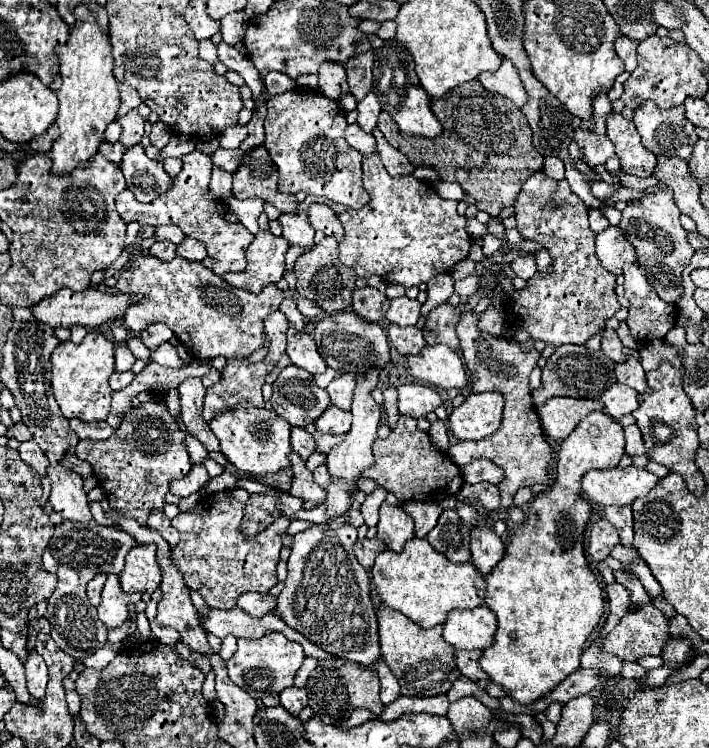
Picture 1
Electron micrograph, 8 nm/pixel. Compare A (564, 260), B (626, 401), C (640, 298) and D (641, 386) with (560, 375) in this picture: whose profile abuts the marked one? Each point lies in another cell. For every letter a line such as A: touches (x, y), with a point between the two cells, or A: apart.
A: touches (570, 343)
B: touches (606, 389)
C: apart
D: touches (614, 373)

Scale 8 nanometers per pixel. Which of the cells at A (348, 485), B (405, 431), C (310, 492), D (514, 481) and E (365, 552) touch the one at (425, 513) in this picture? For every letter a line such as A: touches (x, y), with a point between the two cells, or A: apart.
A: apart
B: touches (419, 500)
C: apart
D: apart
E: apart

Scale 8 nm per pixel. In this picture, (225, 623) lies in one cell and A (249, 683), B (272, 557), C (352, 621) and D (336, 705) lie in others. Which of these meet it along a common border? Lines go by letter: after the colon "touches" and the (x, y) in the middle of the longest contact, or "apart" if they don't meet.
A: touches (278, 632)
B: touches (223, 608)
C: touches (306, 637)
D: touches (326, 659)

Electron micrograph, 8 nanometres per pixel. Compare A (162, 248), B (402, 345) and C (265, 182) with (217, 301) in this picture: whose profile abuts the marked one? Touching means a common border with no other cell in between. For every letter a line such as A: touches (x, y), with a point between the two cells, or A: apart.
A: touches (160, 259)
B: apart
C: apart

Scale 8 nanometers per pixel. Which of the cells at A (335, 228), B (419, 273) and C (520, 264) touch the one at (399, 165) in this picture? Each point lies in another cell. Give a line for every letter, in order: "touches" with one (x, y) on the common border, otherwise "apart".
A: apart
B: touches (386, 169)
C: apart

